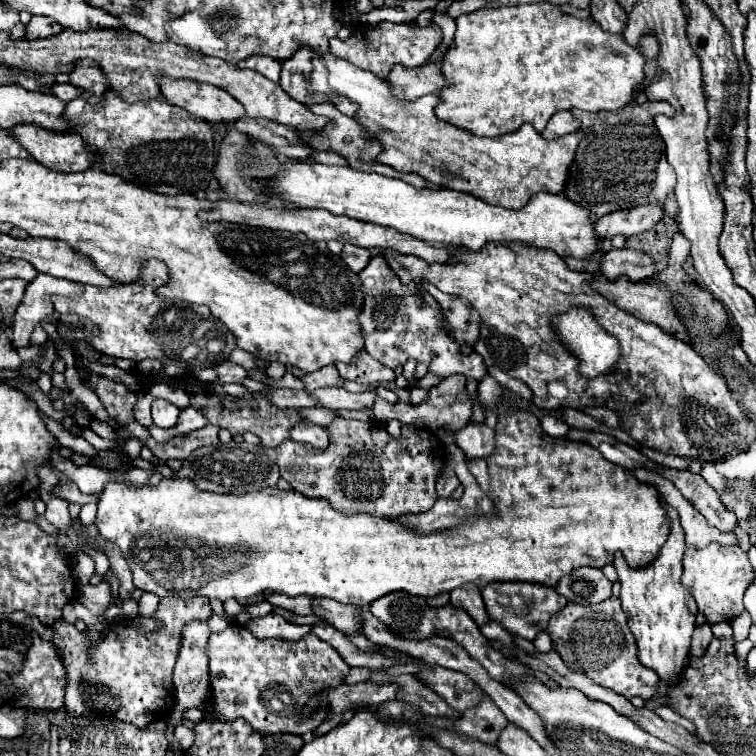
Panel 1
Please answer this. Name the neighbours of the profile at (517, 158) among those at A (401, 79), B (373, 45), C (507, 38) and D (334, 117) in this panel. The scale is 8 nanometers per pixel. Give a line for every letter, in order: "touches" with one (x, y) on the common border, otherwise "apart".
A: touches (406, 100)
B: touches (357, 66)
C: touches (473, 133)
D: touches (381, 153)

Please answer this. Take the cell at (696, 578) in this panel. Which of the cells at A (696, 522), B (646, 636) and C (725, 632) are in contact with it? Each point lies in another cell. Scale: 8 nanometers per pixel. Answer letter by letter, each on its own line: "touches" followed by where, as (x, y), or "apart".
A: touches (710, 543)
B: touches (684, 585)
C: touches (720, 621)

